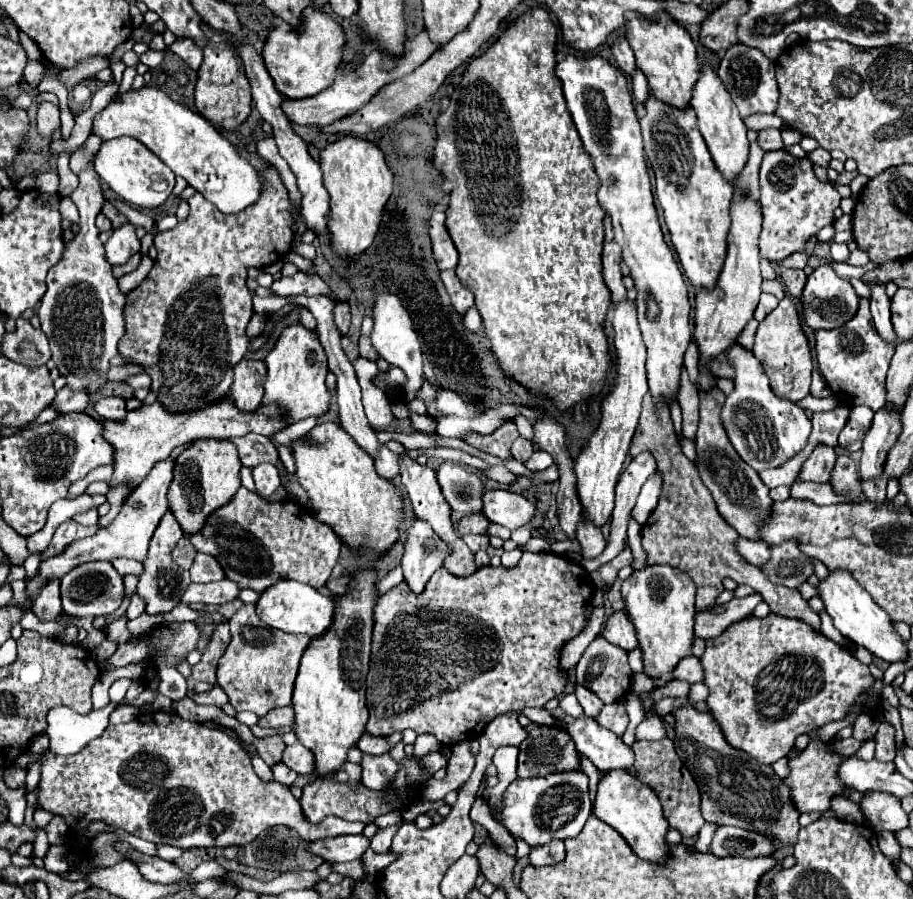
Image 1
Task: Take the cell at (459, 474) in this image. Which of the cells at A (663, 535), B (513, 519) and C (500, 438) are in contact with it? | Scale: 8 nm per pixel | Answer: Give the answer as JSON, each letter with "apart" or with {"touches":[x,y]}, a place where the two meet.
{"A":"apart","B":{"touches":[482,501]},"C":"apart"}

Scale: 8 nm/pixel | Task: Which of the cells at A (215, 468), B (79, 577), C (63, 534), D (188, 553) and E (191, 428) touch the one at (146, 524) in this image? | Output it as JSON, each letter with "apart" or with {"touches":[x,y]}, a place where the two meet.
{"A":{"touches":[169,485]},"B":{"touches":[85,563]},"C":{"touches":[69,545]},"D":"apart","E":{"touches":[148,472]}}

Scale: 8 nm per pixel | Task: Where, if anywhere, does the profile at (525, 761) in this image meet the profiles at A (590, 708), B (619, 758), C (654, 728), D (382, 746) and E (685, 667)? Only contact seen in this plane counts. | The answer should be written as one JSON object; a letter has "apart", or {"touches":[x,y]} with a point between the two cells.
{"A":"apart","B":{"touches":[574,741]},"C":"apart","D":"apart","E":"apart"}

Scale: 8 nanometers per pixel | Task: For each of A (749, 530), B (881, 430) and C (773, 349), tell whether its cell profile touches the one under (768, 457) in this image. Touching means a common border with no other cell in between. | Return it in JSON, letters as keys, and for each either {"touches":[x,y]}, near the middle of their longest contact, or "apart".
{"A":{"touches":[729,439]},"B":"apart","C":{"touches":[769,381]}}

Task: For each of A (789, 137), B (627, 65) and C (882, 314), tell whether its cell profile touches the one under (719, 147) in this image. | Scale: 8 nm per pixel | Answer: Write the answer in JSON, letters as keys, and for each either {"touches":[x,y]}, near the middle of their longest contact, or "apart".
{"A":"apart","B":"apart","C":"apart"}

